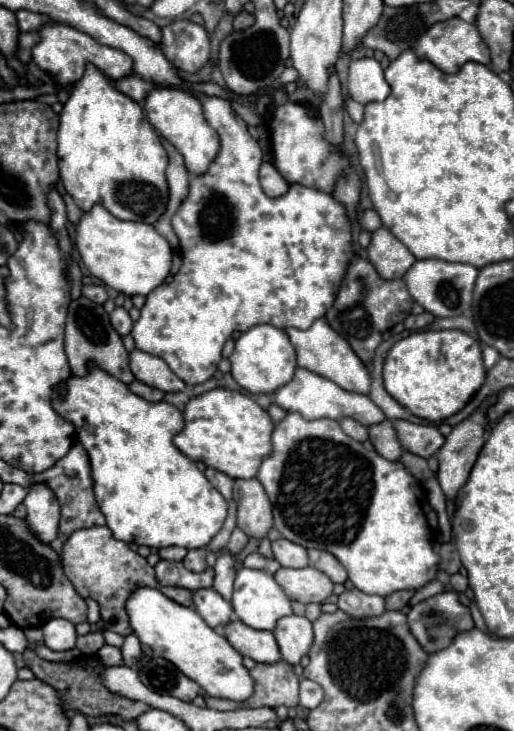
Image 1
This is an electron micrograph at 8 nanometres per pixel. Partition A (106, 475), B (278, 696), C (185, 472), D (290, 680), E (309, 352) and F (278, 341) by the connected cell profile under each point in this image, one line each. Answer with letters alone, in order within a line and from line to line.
A C
B D
E
F

